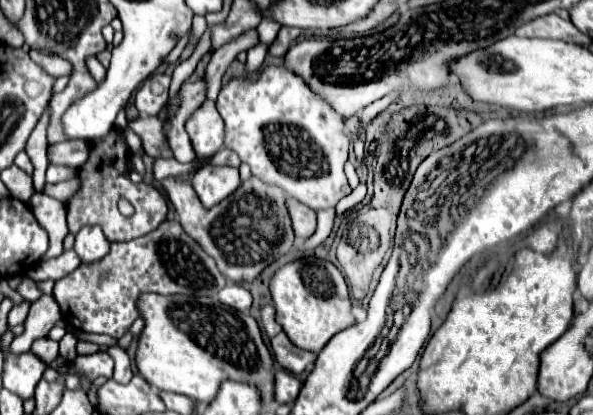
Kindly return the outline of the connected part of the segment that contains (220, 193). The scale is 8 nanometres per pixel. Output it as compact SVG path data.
M201 167L193 177L193 189L197 191L201 203L205 209L215 207L223 199L227 199L231 193L237 191L241 185L239 171L233 167Z

